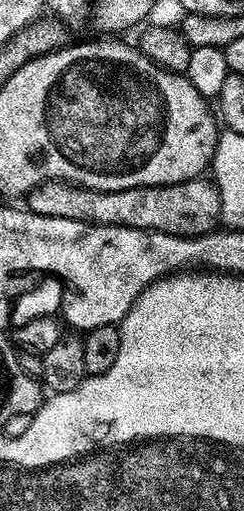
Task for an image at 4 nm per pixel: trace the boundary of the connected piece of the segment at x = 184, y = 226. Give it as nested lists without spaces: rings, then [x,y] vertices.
[[[194,179],[174,185],[148,185],[123,191],[99,191],[63,181],[46,181],[29,192],[27,208],[35,215],[55,219],[150,229],[176,237],[201,237],[218,228],[221,221],[221,192],[209,179]]]

